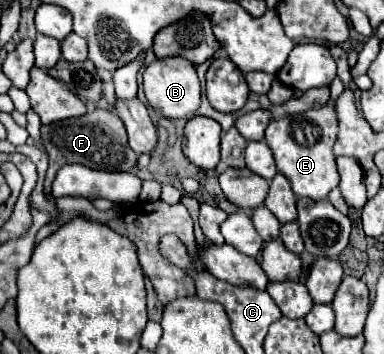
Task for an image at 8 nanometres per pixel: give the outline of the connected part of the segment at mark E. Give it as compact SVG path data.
M333 100L319 110L275 118L265 130L265 142L273 150L277 170L291 182L297 196L309 196L313 200L325 200L327 194L339 186L339 172L333 154L335 138L337 116L333 110Z

